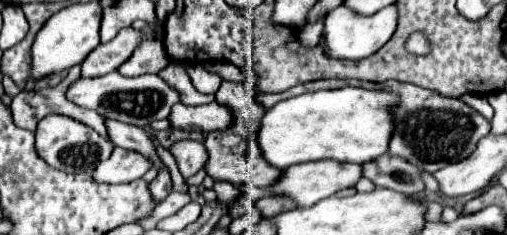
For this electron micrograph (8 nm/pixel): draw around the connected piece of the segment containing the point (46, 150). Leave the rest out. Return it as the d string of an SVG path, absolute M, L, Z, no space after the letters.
M45 116L43 122L37 126L35 134L35 148L37 154L53 168L63 172L93 172L99 160L105 160L111 156L113 144L103 140L95 130L91 130L85 124L79 124L77 120L71 120L67 116Z

